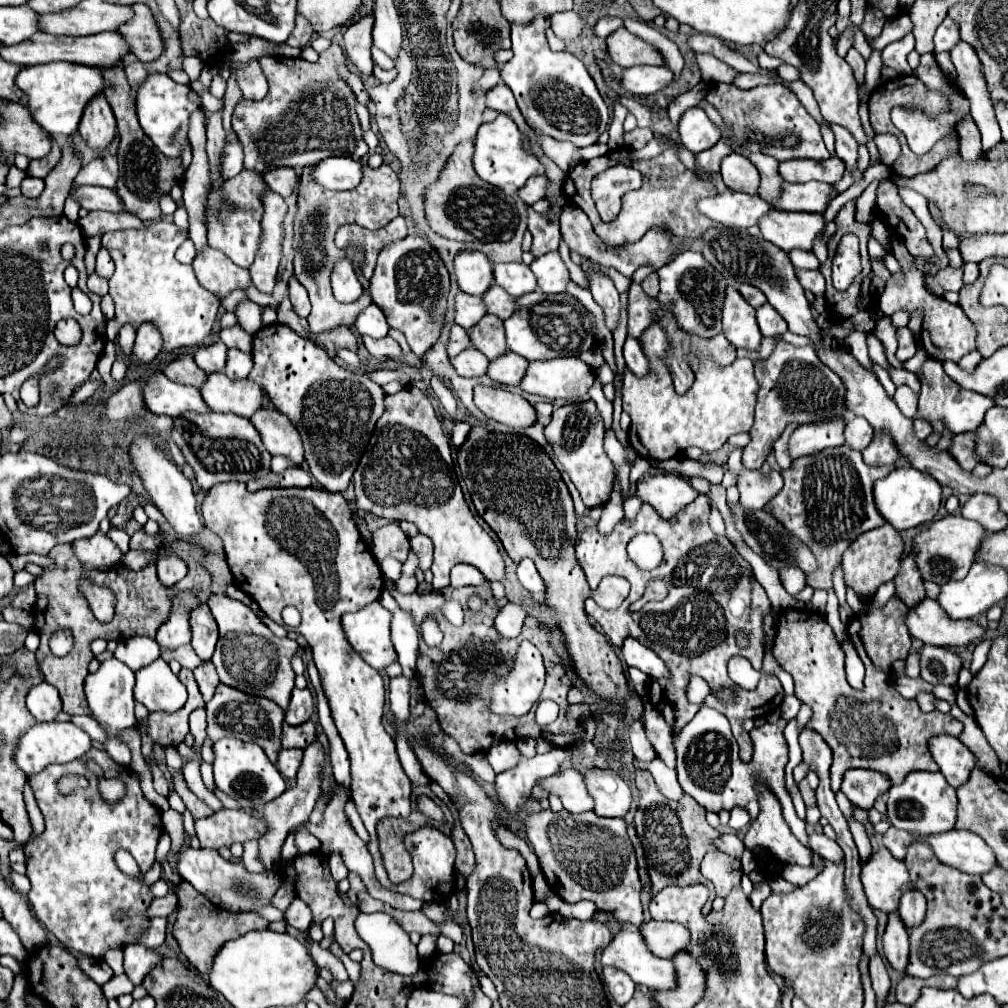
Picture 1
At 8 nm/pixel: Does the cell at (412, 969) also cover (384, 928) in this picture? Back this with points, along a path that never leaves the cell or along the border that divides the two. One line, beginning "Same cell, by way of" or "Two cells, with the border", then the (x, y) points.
Same cell, by way of (389, 952)

